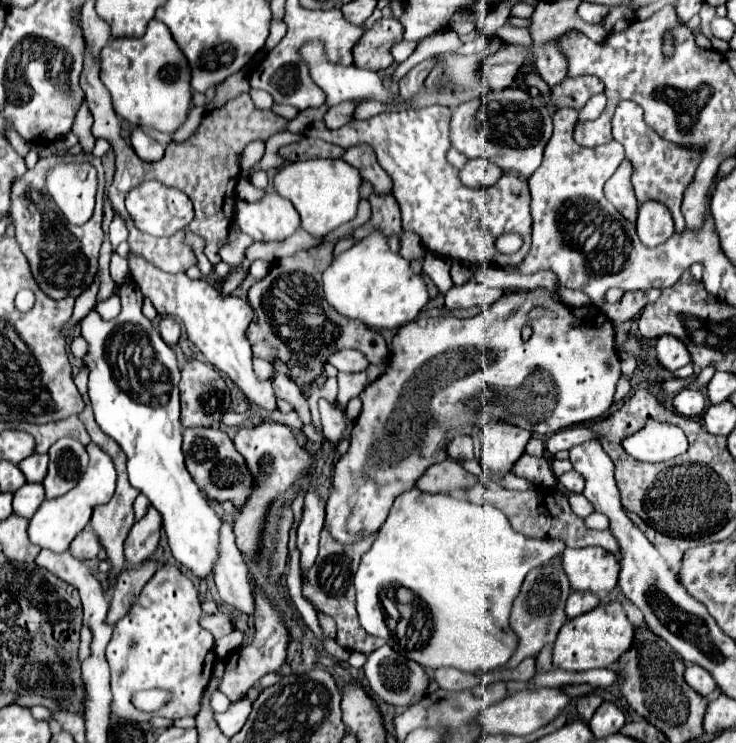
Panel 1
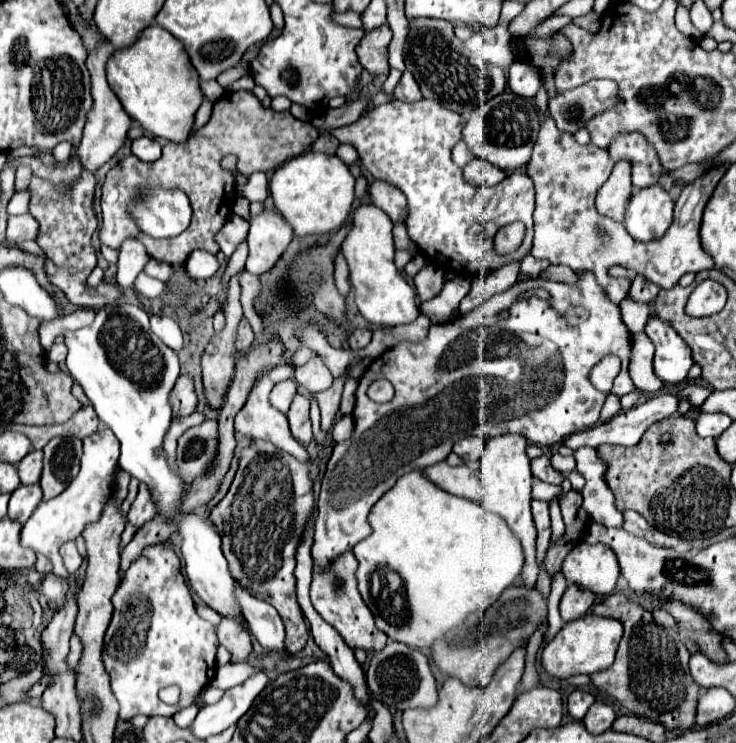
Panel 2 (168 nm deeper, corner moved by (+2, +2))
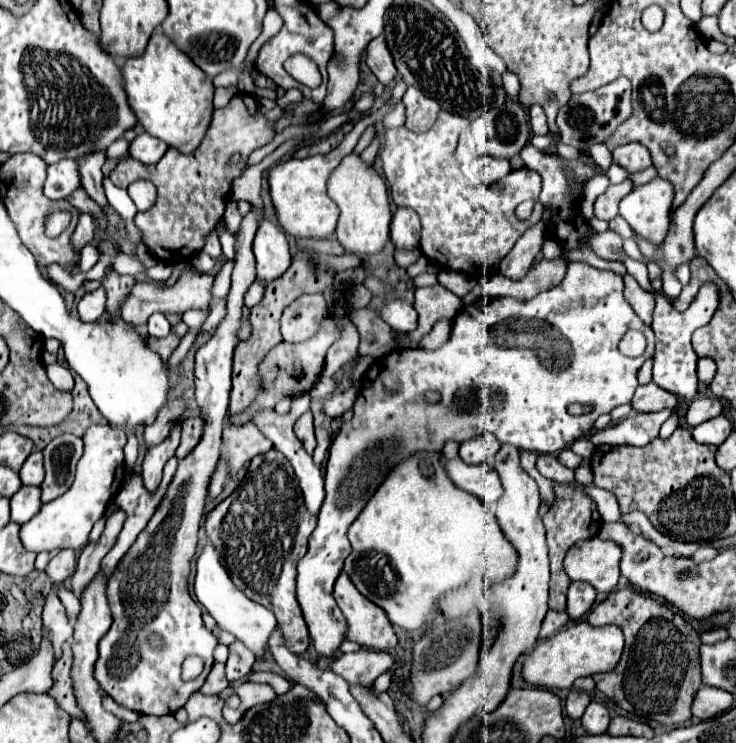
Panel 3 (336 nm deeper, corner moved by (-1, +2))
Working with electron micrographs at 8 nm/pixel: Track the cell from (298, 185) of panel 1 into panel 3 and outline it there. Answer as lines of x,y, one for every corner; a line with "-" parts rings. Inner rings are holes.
371,116
361,118
353,130
349,134
343,136
341,144
337,148
333,148
327,154
317,154
317,156
307,156
303,160
291,158
287,162
279,162
277,166
273,166
269,170
269,192
271,192
271,200
275,206
275,214
277,220
281,224
281,228
295,236
295,238
329,238
335,232
337,226
337,218
339,218
339,208
337,204
327,196
327,178
331,174
331,170
335,166
339,166
341,158
349,152
353,152
353,148
357,146
359,136
363,134
363,130
371,124

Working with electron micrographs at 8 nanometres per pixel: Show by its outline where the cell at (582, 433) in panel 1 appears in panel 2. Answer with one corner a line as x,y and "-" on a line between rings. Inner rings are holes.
660,394
640,406
634,406
626,412
620,412
618,416
614,416
612,420
604,422
604,424
596,424
588,430
582,430
582,432
576,432
576,434
570,434
562,444
576,450
580,446
592,446
592,448
598,448
600,444
620,444
620,446
636,446
636,442
640,442
642,438
642,432
654,424
656,420
662,420
662,418
668,418
672,414
678,412
678,404
680,404
680,398
676,394

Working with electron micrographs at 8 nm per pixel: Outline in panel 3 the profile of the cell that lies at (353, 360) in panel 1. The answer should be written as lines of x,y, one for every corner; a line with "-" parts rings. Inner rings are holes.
303,294
291,302
281,316
281,334
285,342
303,342
315,334
319,320
327,316
323,294

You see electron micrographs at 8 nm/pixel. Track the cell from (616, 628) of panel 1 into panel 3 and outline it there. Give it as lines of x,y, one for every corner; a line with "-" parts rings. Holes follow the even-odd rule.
577,622
563,628
555,636
537,644
531,654
525,656
521,676
527,684
539,688
571,688
581,676
593,676
597,672
609,672
617,666
623,652
623,632
617,626
593,628
587,622

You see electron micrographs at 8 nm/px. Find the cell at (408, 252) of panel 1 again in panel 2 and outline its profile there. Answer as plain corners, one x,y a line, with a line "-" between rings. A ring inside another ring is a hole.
426,262
426,266
414,276
414,286
416,286
416,292
418,292
420,300
434,298
444,286
444,272
442,272
442,268
430,266
430,262

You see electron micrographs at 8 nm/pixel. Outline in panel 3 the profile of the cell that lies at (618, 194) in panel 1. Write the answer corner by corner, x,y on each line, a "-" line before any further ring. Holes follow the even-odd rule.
625,180
621,184
611,184
601,196
597,196
597,206
595,206
595,218
599,220
611,220
617,216
617,206
621,198
631,192
633,184
631,180

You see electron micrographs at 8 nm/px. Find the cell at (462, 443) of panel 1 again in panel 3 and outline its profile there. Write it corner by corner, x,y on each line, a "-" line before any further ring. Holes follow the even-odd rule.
487,432
467,442
461,442
459,456
467,464
481,464
481,462
491,462
493,456
499,452
499,448
501,448
501,442
491,432

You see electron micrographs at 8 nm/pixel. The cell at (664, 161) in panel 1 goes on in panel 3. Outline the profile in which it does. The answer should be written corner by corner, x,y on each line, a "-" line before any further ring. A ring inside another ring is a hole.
631,142
613,150
613,162
623,166
627,172
641,172
651,166
651,154
643,144

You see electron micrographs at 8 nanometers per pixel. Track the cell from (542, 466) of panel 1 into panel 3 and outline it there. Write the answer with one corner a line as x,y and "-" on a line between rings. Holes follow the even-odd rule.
541,454
541,456
537,458
537,470
539,470
545,478
549,478
549,480
553,480
553,482
559,482
559,484
569,484
569,482
575,480
573,470
569,470
567,466
563,466
563,464
557,460
557,456
553,456
553,454

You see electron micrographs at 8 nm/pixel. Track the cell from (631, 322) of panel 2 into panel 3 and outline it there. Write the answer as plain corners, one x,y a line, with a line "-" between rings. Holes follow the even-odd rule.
629,274
623,276
623,282
625,282
625,288
623,288
623,294
627,298
627,302
631,304
631,308
635,310
635,314
649,326
651,324
651,316
653,316
653,306
655,306
655,300
649,292
645,292
637,280

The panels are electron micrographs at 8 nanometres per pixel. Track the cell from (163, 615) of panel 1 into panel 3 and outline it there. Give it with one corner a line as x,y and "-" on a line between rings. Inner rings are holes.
251,206
251,210
243,216
239,230
235,232
235,268
227,296
227,316
195,356
195,400
203,418
203,438
187,454
187,458
179,460
167,494
163,496
149,524
137,536
135,544
119,560
117,570
107,582
107,600
111,606
113,624
99,642
99,658
95,662
93,676
117,704
139,714
175,714
185,706
189,696
203,686
213,666
217,638
205,628
201,620
201,608
187,590
187,580
191,574
191,558
195,556
197,548
197,532
207,502
209,480
219,460
221,430
231,392
233,350
239,342
237,328
241,320
243,296
257,280
251,244
259,228
259,220
261,212
-
153,632
165,638
165,648
155,650
147,644
147,638
-
189,654
203,658
205,666
195,680
185,682
181,678
181,666

